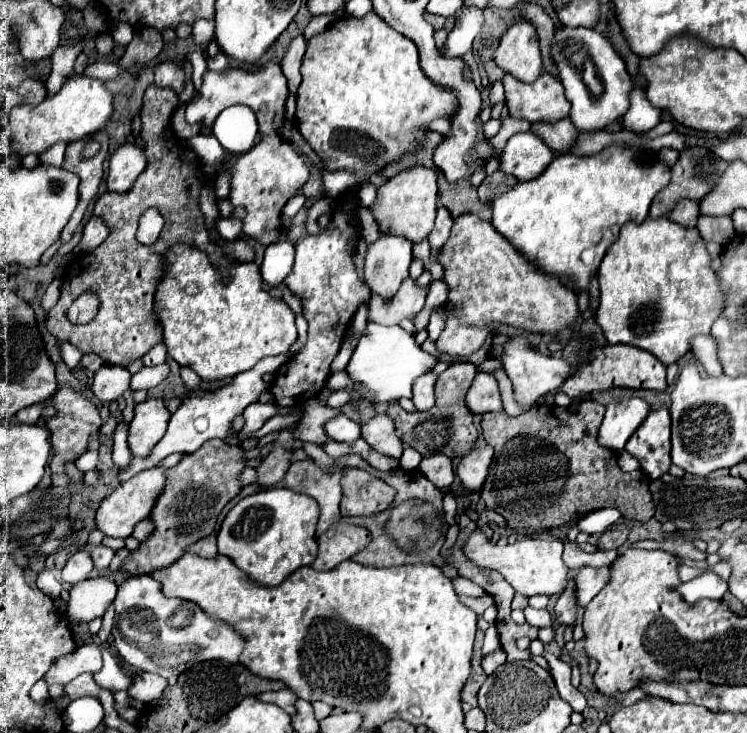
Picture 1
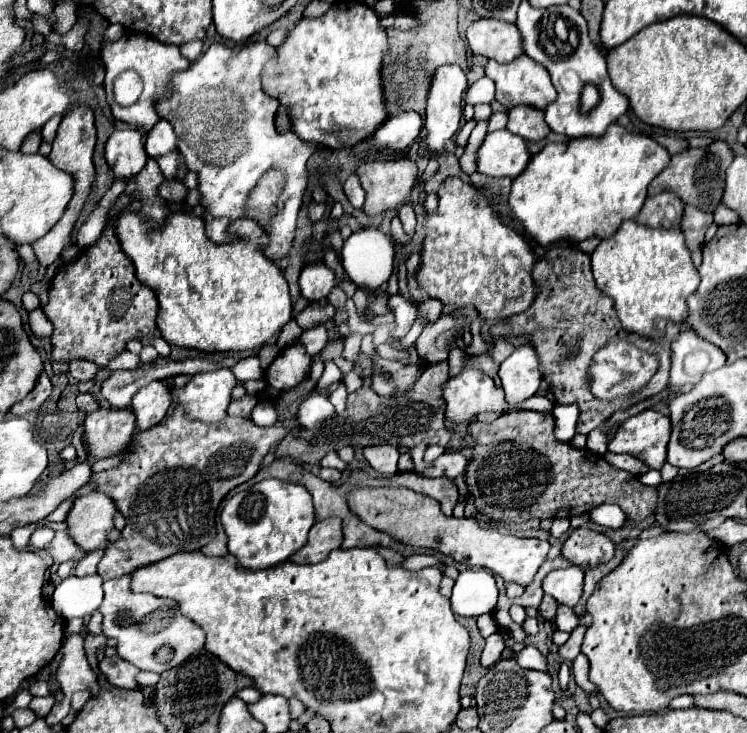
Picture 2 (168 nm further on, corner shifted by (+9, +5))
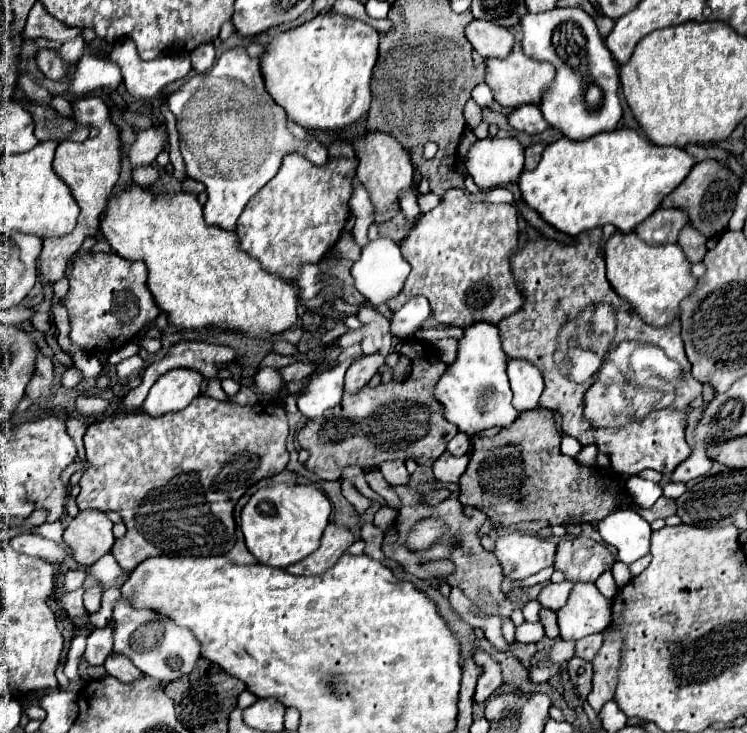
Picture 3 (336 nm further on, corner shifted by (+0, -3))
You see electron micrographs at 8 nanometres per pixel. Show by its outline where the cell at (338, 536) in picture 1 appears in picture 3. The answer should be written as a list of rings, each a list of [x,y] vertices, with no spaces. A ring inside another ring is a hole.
[[[329,524],[323,532],[321,546],[313,554],[309,554],[307,558],[295,562],[293,566],[287,566],[285,572],[305,574],[305,576],[327,572],[351,544],[353,544],[353,536],[349,530],[345,530],[337,524]]]

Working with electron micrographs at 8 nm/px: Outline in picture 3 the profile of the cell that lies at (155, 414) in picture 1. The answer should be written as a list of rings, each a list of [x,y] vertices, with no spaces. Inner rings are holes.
[[[175,368],[157,378],[149,390],[141,412],[149,416],[161,416],[185,408],[201,392],[203,374],[193,368]]]

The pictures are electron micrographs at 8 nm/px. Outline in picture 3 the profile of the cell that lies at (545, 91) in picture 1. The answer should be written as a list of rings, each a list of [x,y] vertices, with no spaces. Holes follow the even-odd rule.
[[[521,42],[513,44],[507,58],[487,58],[485,64],[487,64],[485,82],[493,90],[497,104],[501,104],[503,108],[517,108],[521,104],[539,104],[541,92],[545,92],[545,88],[553,82],[555,76],[555,68],[549,62],[539,62],[535,58],[529,58],[523,52]]]

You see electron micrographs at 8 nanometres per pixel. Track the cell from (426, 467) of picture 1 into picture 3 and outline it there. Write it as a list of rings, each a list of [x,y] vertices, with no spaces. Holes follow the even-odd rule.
[[[457,434],[449,444],[447,444],[447,452],[455,454],[455,456],[463,456],[469,452],[469,436],[467,434]]]

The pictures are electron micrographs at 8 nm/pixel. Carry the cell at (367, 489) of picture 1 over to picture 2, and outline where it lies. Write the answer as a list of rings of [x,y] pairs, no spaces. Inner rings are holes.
[[[356,486],[346,494],[350,510],[368,526],[396,536],[404,544],[438,548],[442,554],[454,558],[456,562],[468,566],[488,568],[490,572],[504,578],[504,582],[514,582],[528,586],[548,558],[550,544],[548,540],[536,538],[518,538],[512,534],[500,534],[494,528],[480,528],[474,518],[446,518],[440,512],[440,504],[432,498],[420,496],[408,488],[368,488]]]

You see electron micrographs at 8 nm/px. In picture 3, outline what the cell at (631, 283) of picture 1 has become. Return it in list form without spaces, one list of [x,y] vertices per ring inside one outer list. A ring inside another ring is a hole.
[[[615,232],[605,242],[605,260],[607,260],[607,280],[613,290],[625,298],[639,316],[653,326],[665,326],[679,316],[679,302],[689,296],[697,284],[691,276],[691,264],[685,260],[685,254],[677,244],[649,246],[635,232],[623,234]]]

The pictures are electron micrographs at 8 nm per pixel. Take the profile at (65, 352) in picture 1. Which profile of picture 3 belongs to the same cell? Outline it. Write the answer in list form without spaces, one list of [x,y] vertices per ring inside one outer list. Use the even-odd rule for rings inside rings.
[[[35,312],[31,316],[31,324],[33,328],[37,328],[39,332],[47,332],[51,328],[51,322],[49,322],[49,314],[47,312]]]

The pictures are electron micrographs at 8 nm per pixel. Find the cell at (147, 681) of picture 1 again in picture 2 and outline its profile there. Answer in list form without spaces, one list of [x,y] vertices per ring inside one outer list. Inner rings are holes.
[[[120,656],[104,658],[100,662],[100,670],[108,678],[108,682],[112,686],[116,686],[116,688],[138,688],[136,674],[140,670],[136,666],[132,666],[132,664],[128,664],[126,660],[122,660]]]

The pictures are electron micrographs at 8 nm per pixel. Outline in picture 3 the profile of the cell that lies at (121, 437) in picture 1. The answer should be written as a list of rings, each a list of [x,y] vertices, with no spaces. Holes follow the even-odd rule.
[[[135,354],[117,364],[117,374],[119,374],[119,378],[133,378],[135,374],[139,374],[141,368],[143,368],[143,358],[139,354]]]

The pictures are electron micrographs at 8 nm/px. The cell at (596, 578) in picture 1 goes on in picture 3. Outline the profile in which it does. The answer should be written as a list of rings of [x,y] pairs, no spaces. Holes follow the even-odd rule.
[[[569,580],[561,582],[561,584],[547,584],[547,586],[539,592],[537,602],[541,604],[541,608],[547,608],[547,610],[557,612],[559,608],[565,606],[571,588],[573,588],[573,582],[569,582]]]

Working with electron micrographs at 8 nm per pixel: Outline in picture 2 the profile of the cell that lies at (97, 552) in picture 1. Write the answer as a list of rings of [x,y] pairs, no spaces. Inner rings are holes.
[[[56,532],[52,542],[46,546],[46,552],[52,556],[54,562],[66,562],[82,554],[82,548],[72,540],[68,532]]]

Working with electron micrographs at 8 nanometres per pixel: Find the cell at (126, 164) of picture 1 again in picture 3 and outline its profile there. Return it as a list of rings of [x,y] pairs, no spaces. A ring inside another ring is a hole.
[[[153,126],[149,130],[143,130],[137,134],[135,144],[129,150],[129,160],[131,166],[149,166],[155,162],[157,154],[165,148],[167,144],[167,130],[163,126]]]

